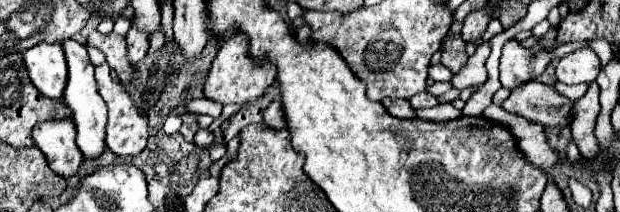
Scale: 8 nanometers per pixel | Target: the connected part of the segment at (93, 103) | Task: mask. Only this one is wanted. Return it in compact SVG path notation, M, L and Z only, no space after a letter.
M73 37L71 39L65 39L65 43L61 41L61 47L65 51L65 57L67 57L67 69L69 69L69 75L67 75L67 87L65 87L65 93L63 93L63 101L71 107L73 111L73 119L75 119L75 127L77 127L77 147L81 149L81 153L87 157L87 159L93 159L97 157L99 153L103 153L103 147L105 147L105 123L107 123L107 107L105 107L105 101L101 99L99 91L97 91L97 83L95 83L95 77L93 77L93 63L87 55L87 49L85 45L77 43Z

